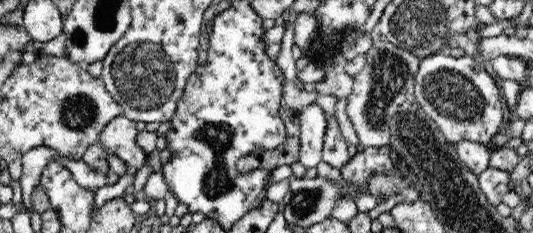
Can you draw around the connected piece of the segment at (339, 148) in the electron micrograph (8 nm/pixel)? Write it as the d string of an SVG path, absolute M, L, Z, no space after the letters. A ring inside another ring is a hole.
M324 102L326 111L326 137L323 145L323 161L342 171L344 165L352 161L352 157L357 153L357 147L346 143L344 137L340 134L339 125L336 122L334 109L331 102Z

